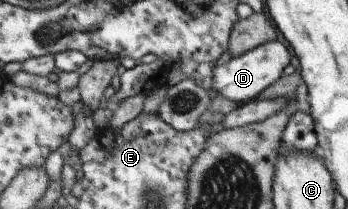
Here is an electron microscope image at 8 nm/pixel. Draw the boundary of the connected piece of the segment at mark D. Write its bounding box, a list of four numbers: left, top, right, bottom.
[211,41,296,105]

